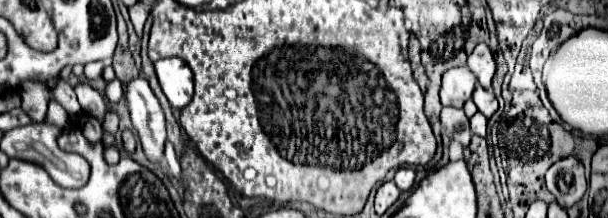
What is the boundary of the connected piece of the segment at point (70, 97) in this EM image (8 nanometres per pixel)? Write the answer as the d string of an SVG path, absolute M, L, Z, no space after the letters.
M58 77L56 81L58 81L58 83L56 83L56 89L52 91L54 99L68 111L70 119L76 119L76 117L82 113L82 109L80 109L78 101L76 101L76 93L74 93L74 89L72 89L70 85L66 85L66 81L60 79L60 77Z

